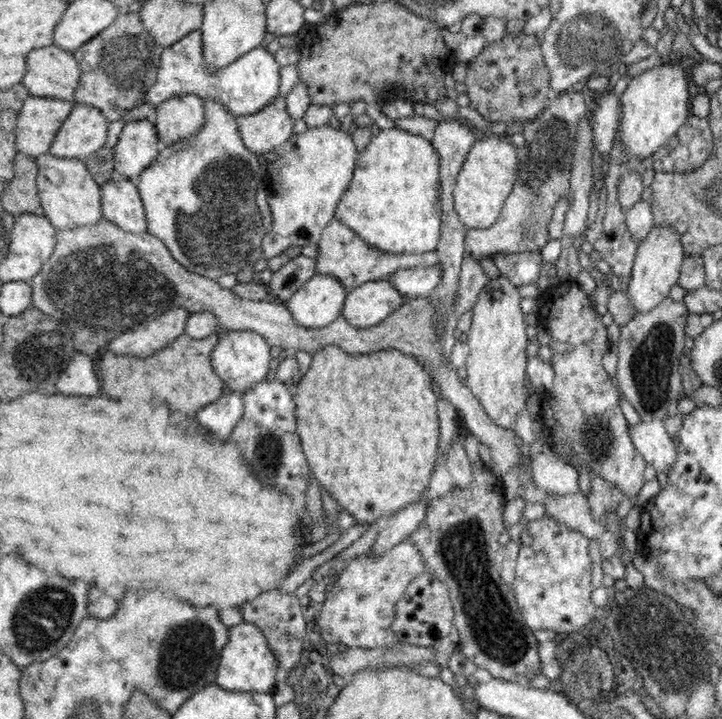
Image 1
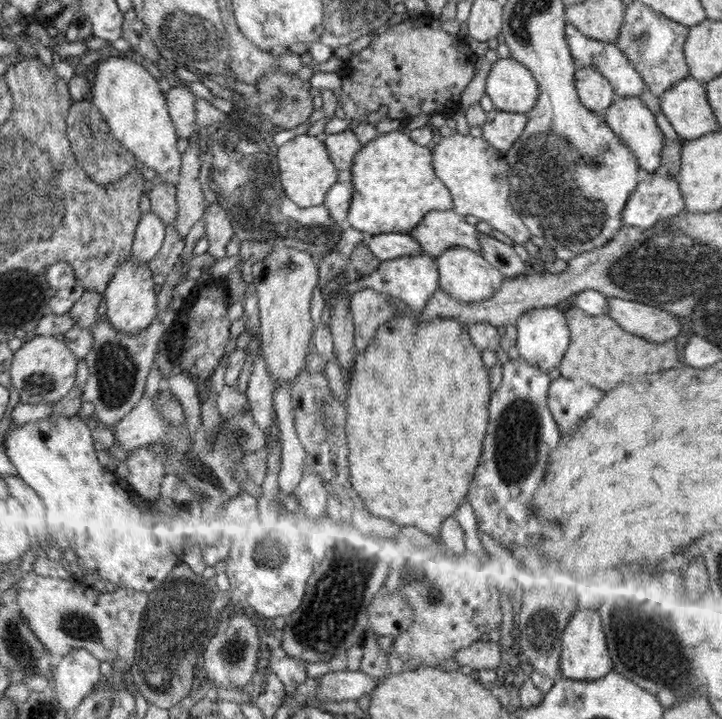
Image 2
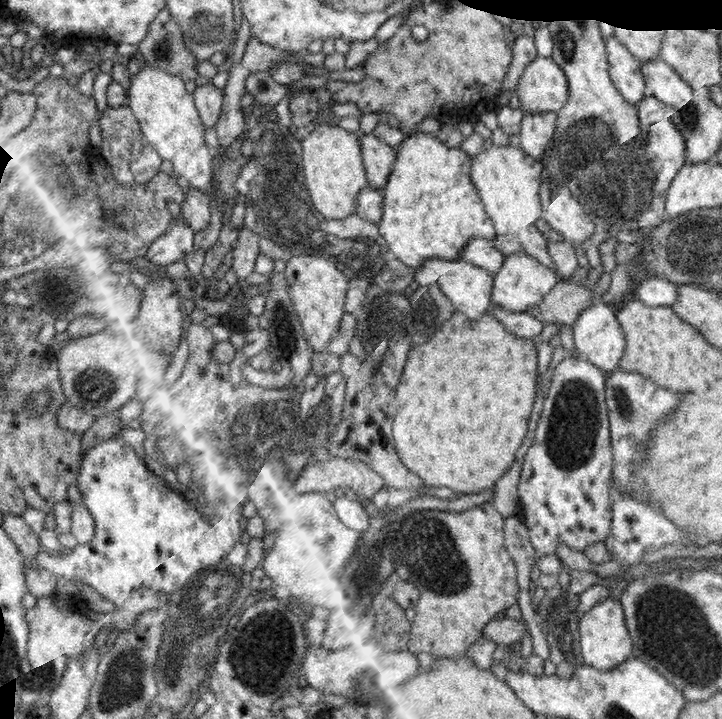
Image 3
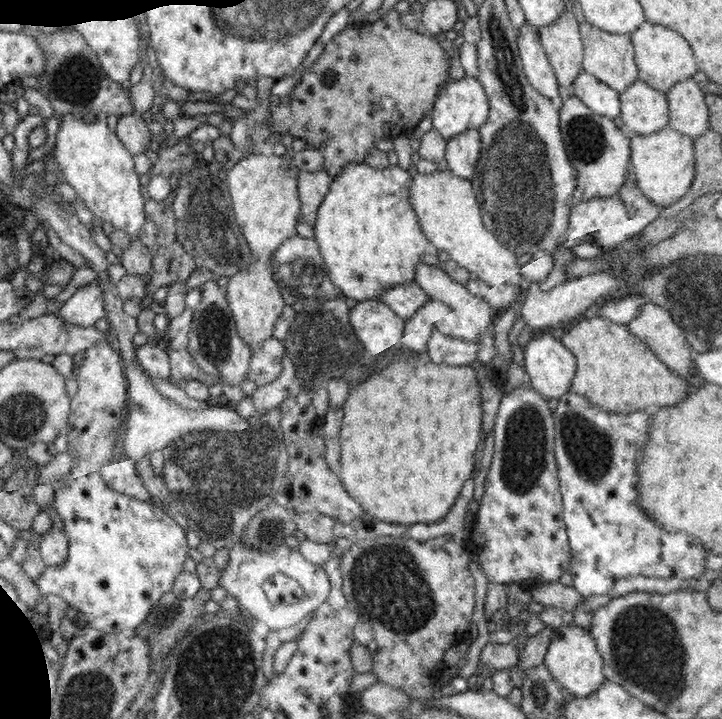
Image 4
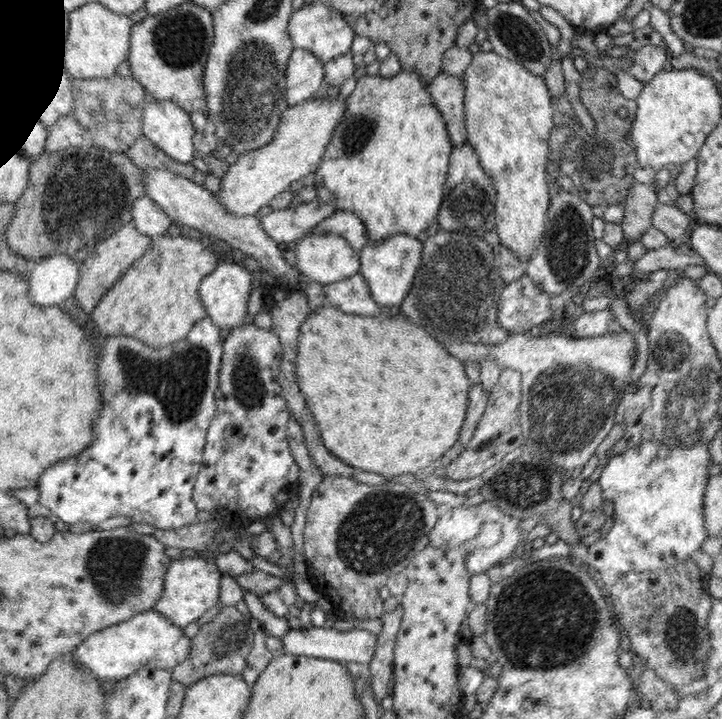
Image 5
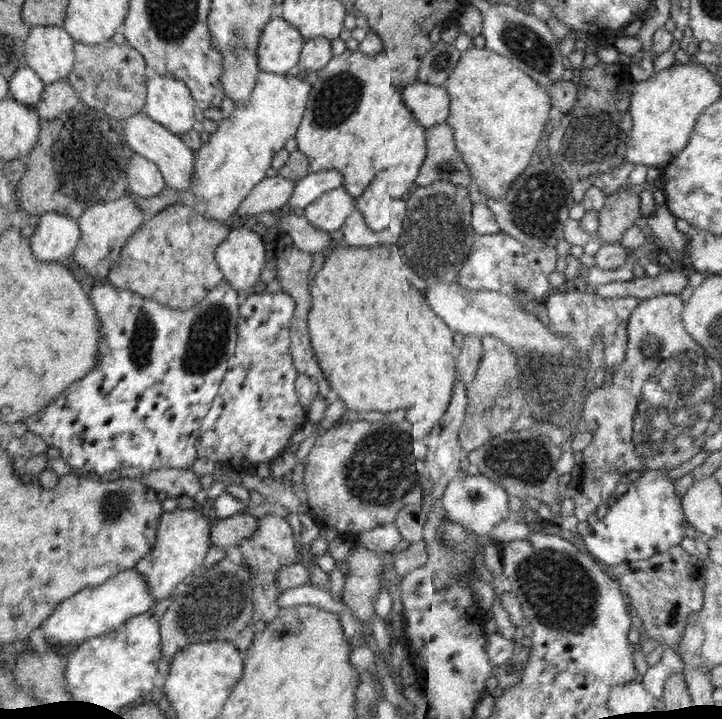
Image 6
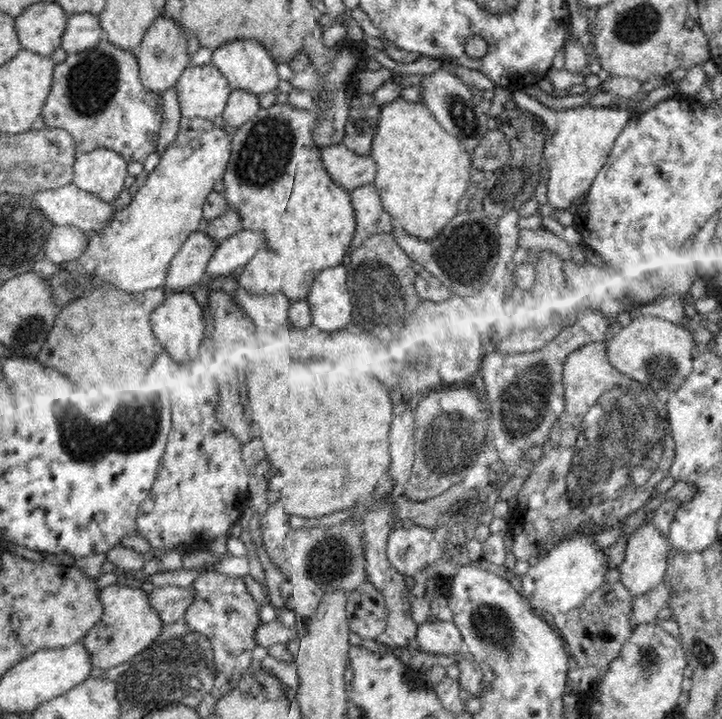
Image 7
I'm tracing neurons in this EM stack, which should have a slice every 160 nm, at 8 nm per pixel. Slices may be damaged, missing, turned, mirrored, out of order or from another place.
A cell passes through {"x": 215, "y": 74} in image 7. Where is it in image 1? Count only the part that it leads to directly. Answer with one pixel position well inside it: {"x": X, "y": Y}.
{"x": 261, "y": 131}

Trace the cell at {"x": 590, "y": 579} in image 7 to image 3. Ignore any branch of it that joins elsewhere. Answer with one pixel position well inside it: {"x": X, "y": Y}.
{"x": 149, "y": 543}

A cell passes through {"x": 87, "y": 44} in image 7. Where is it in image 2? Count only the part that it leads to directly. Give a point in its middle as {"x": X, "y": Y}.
{"x": 626, "y": 82}

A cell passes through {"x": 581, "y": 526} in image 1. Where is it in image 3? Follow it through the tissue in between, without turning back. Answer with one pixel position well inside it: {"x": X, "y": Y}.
{"x": 336, "y": 473}

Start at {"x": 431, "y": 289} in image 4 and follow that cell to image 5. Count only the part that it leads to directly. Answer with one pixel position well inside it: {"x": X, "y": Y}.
{"x": 283, "y": 226}

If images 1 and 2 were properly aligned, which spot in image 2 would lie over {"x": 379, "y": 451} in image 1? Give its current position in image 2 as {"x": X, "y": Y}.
{"x": 402, "y": 457}

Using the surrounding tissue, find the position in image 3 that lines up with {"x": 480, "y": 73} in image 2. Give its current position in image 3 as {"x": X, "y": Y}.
{"x": 510, "y": 58}

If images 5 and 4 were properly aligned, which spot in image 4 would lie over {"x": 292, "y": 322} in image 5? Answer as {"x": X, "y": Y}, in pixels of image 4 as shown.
{"x": 495, "y": 392}

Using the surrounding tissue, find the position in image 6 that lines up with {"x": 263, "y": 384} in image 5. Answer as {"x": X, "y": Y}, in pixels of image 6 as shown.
{"x": 282, "y": 331}

